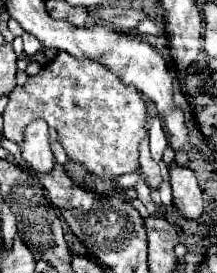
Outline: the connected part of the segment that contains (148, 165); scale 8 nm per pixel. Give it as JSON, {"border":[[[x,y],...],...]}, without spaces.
{"border":[[[144,139],[140,143],[140,169],[142,173],[148,177],[150,185],[152,187],[158,187],[162,183],[162,177],[160,177],[160,167],[158,163],[150,157],[150,151],[148,151],[148,139]]]}

